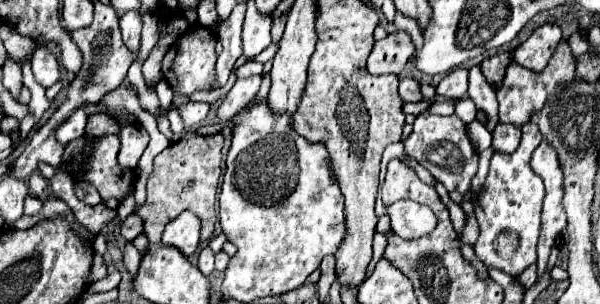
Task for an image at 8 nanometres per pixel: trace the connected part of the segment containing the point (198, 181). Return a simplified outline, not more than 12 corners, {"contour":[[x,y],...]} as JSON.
{"contour":[[186,132],[154,158],[134,206],[151,245],[182,210],[216,224],[222,134]]}

